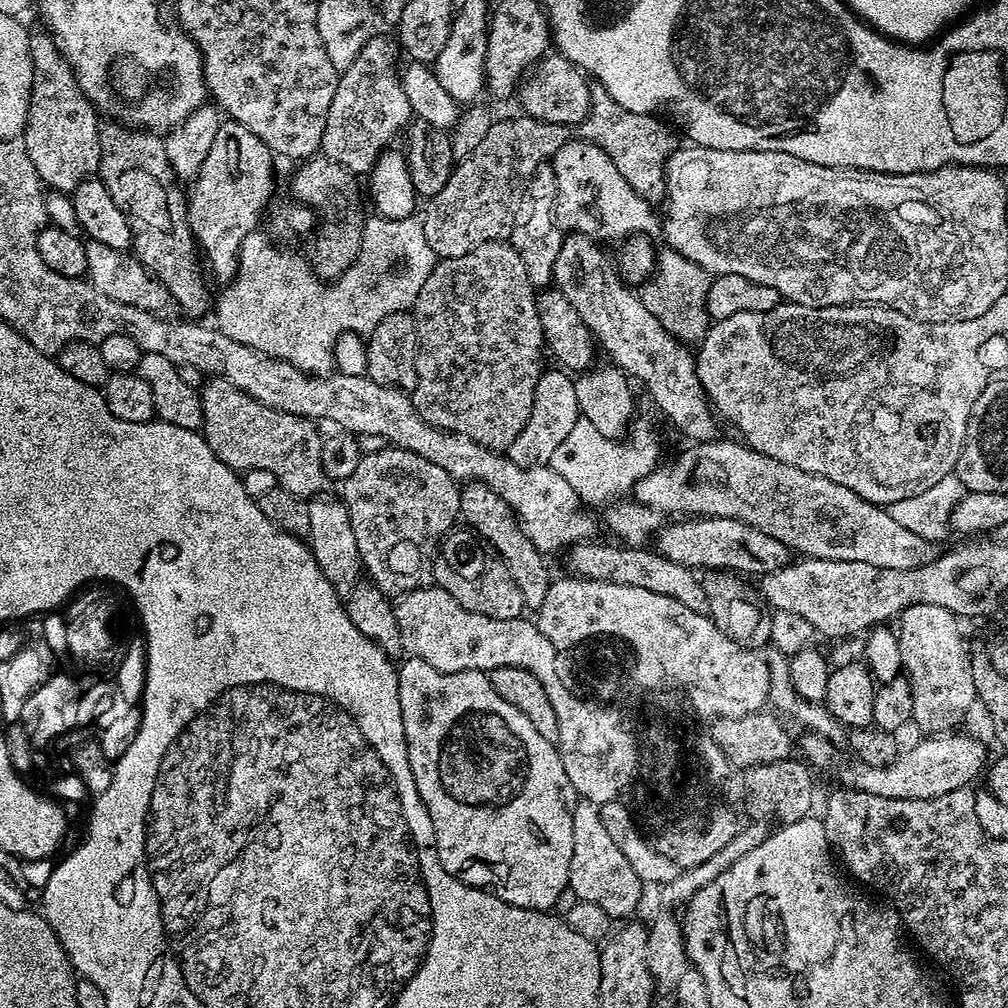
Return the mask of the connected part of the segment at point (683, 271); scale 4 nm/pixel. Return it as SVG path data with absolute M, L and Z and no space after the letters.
M664 250L659 253L658 271L654 279L643 289L642 299L650 314L660 319L664 329L681 342L699 342L708 333L710 317L702 295L702 284L700 288L700 279L705 279L705 276L705 272L697 264L690 263L685 256Z

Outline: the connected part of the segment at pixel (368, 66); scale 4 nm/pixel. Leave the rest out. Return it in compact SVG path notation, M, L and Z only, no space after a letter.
M374 34L368 39L354 66L339 75L320 143L323 159L353 174L370 173L379 156L393 143L391 140L400 131L401 135L414 120L412 107L400 84L398 68L396 72L397 41L380 35Z

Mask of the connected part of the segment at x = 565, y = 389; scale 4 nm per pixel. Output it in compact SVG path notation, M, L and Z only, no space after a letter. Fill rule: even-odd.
M541 371L540 381L534 390L534 406L522 434L506 450L508 459L523 468L542 468L548 466L554 450L566 440L570 430L581 416L576 397L576 380L567 371Z

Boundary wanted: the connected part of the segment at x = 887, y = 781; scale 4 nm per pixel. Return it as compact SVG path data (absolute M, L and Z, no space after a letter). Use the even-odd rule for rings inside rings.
M942 734L928 736L924 742L905 747L894 762L886 767L859 765L852 774L851 787L860 792L874 794L876 797L902 798L903 800L925 800L941 797L952 790L971 785L972 780L983 773L988 762L986 748L970 736Z

